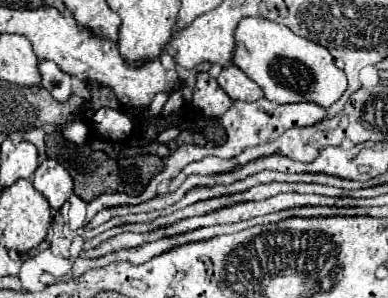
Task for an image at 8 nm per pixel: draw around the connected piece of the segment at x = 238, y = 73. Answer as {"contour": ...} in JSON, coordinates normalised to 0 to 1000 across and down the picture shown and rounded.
{"contour":[[[582,225],[562,252],[562,285],[593,319],[603,339],[665,339],[680,326],[675,299],[613,225]]]}

